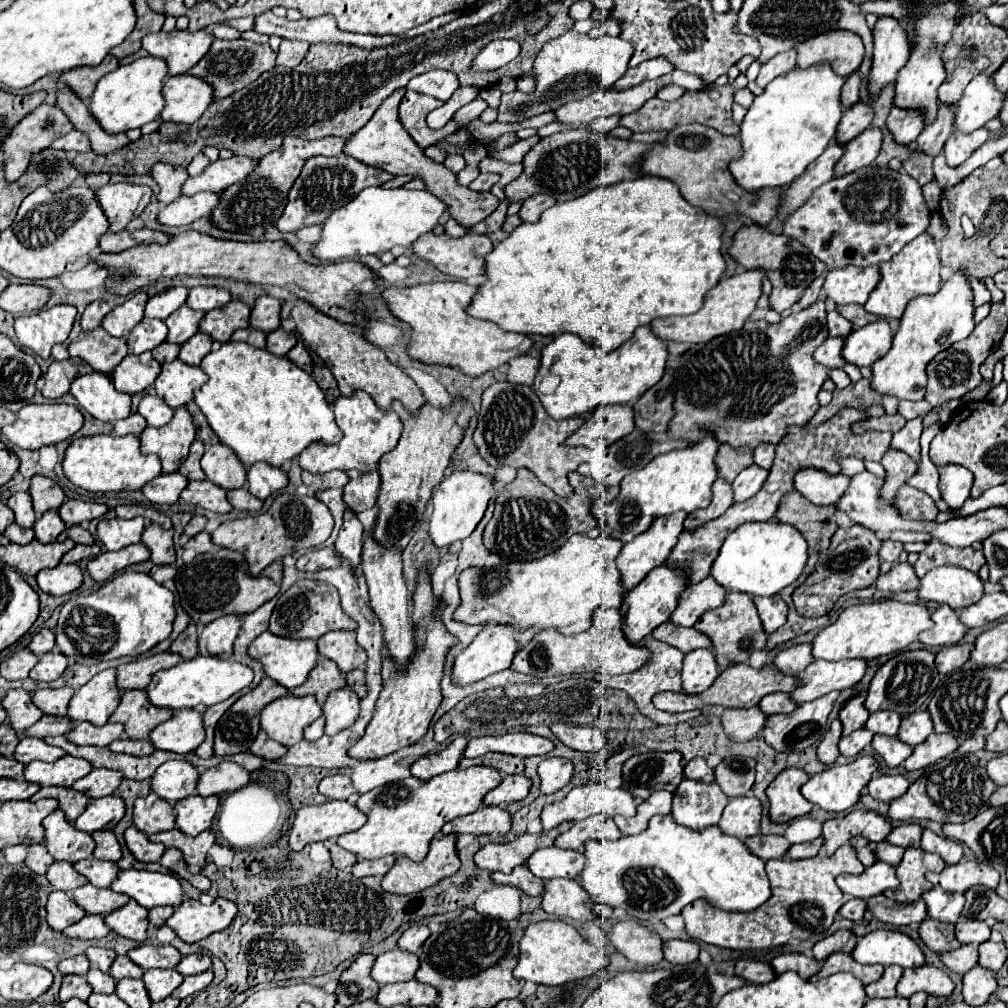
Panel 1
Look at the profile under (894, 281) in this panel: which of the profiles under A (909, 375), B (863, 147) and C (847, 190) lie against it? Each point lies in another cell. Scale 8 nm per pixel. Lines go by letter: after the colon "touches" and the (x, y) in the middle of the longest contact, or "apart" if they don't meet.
A: touches (918, 296)
B: apart
C: touches (901, 248)

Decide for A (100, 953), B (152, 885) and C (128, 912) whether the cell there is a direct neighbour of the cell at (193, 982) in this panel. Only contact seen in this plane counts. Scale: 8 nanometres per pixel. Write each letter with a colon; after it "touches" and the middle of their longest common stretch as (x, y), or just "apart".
A: apart
B: apart
C: apart

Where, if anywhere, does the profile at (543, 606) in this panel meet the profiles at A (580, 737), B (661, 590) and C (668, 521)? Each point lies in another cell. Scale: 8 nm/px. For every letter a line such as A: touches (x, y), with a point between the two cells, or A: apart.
A: apart
B: touches (623, 599)
C: touches (619, 569)

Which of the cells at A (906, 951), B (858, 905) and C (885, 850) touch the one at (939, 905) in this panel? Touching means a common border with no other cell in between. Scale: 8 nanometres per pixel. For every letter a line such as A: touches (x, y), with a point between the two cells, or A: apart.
A: apart
B: apart
C: apart

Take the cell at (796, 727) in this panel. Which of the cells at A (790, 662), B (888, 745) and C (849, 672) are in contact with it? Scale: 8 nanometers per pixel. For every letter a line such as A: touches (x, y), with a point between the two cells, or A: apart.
A: apart
B: apart
C: touches (820, 696)

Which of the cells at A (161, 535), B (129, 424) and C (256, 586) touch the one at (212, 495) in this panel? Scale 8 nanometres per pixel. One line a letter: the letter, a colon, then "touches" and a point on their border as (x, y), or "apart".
A: apart
B: apart
C: apart

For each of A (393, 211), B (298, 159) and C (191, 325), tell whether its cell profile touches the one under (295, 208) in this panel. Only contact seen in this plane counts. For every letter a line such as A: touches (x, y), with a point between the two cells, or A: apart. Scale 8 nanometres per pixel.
A: touches (350, 200)
B: touches (299, 175)
C: apart

